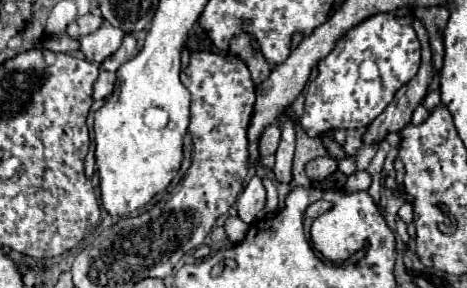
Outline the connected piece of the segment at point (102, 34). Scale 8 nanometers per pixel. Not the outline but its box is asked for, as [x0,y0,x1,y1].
[80,23,124,63]

